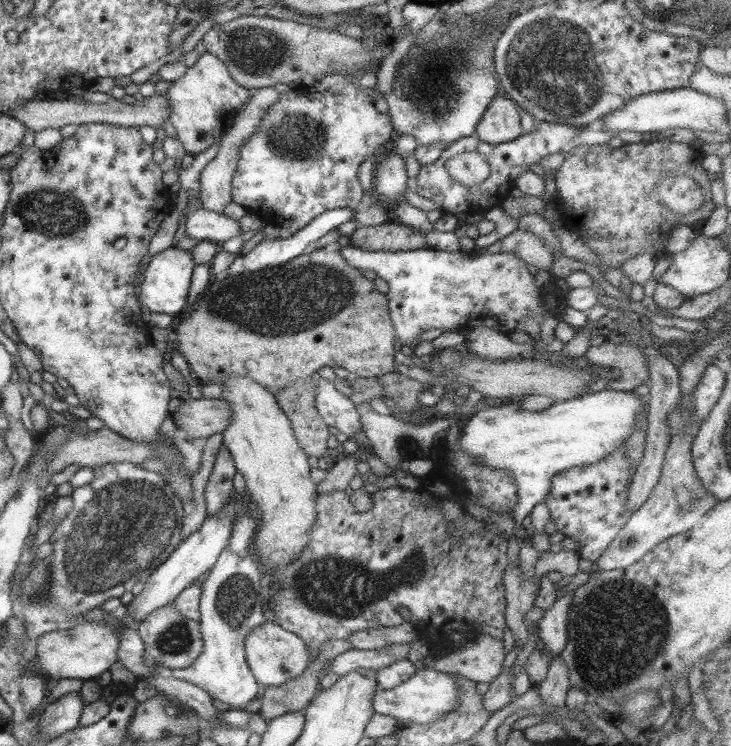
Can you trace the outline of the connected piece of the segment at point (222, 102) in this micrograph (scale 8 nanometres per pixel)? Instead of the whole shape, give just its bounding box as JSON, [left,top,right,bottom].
[165,51,248,156]

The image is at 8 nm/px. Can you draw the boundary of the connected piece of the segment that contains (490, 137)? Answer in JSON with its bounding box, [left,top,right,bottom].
[474,96,521,145]

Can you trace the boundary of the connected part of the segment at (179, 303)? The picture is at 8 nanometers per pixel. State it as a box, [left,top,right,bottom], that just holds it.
[139,247,196,315]

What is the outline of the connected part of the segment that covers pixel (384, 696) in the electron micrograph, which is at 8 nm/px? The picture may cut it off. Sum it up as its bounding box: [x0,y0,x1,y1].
[371,666,458,724]

